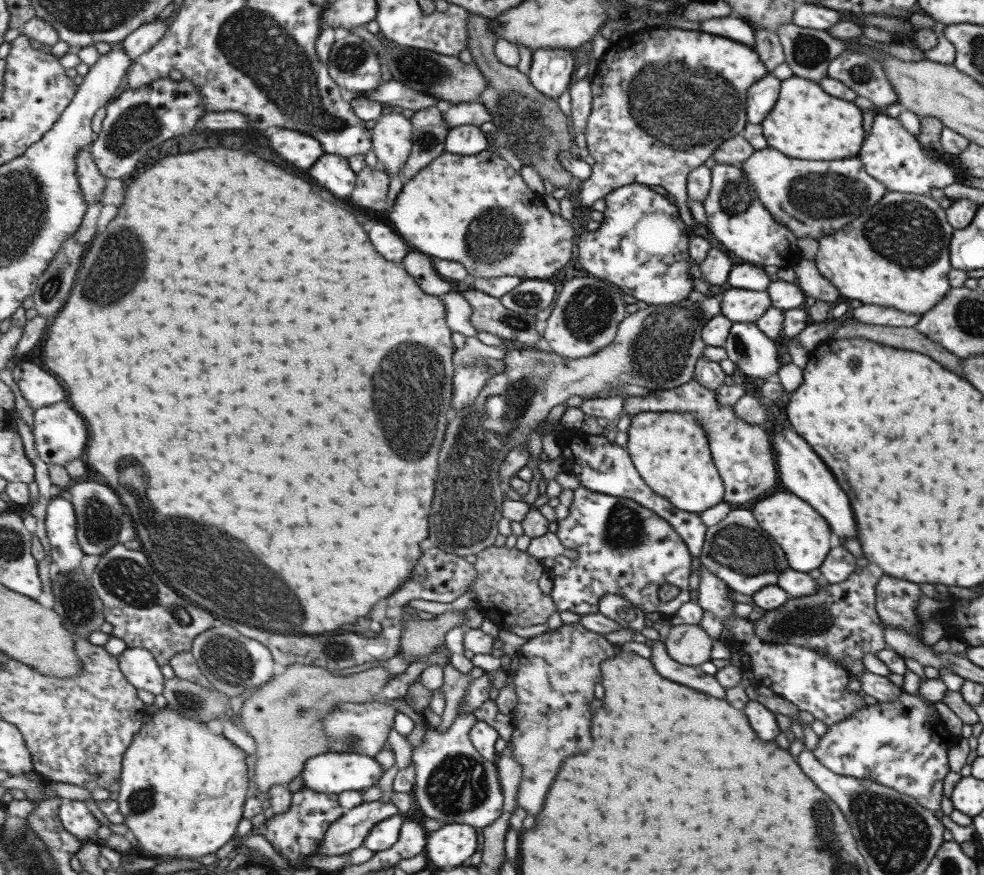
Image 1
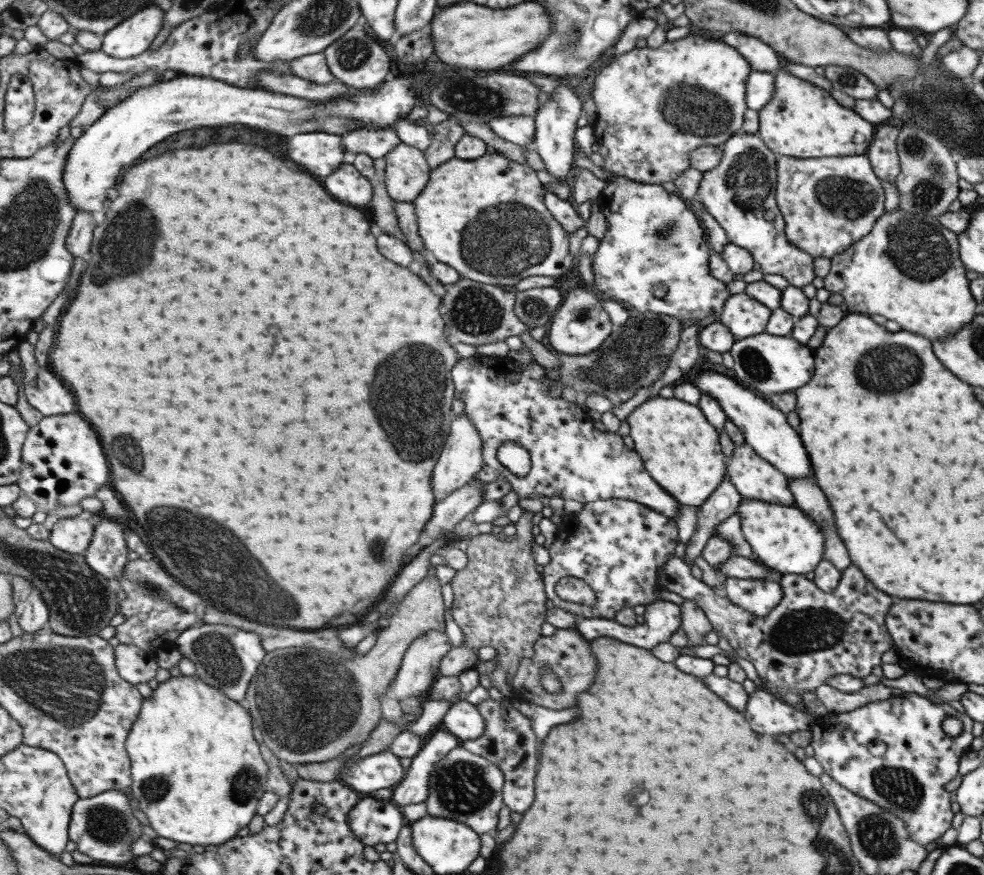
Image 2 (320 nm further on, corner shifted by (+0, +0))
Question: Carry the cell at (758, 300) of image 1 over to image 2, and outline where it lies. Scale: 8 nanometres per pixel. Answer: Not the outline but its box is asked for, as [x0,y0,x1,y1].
[718,292,769,341]

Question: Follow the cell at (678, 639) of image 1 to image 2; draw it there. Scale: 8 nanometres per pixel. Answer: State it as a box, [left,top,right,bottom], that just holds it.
[680,599,712,646]

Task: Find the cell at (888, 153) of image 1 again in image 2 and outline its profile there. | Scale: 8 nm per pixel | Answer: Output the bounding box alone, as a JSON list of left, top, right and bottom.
[865,122,899,184]

